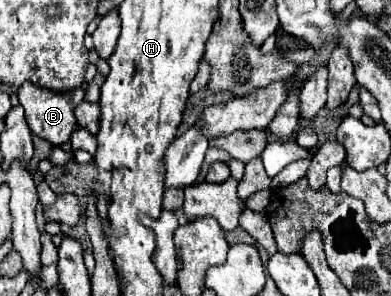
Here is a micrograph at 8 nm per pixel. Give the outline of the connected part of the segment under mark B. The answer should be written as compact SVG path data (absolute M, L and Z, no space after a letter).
M24 82L18 88L18 98L26 110L26 122L32 130L32 134L48 140L54 146L62 146L70 140L70 134L78 126L76 118L74 118L74 108L78 106L80 100L84 100L84 88L82 86L80 86L80 90L70 90L70 94L54 94L52 90L42 90L42 88L32 86L30 82Z

